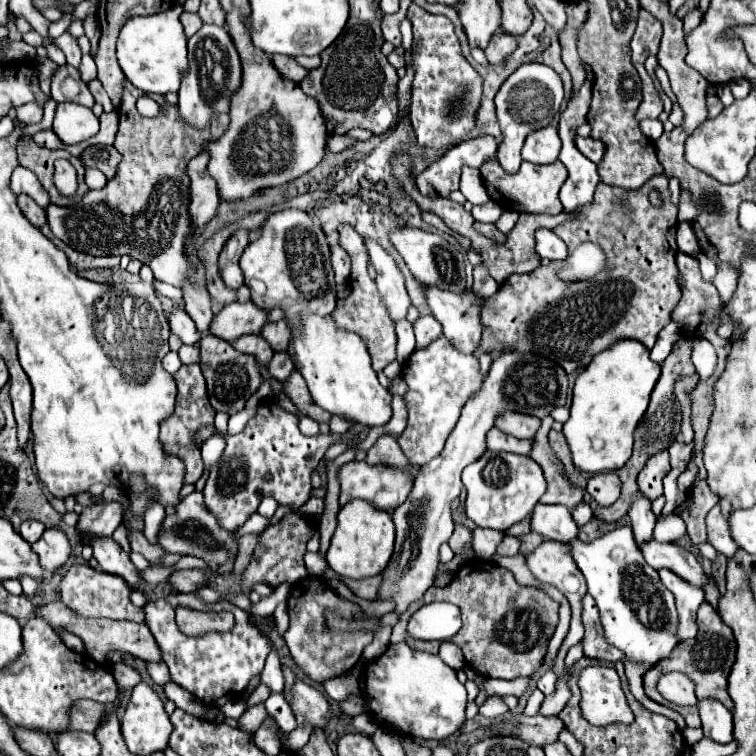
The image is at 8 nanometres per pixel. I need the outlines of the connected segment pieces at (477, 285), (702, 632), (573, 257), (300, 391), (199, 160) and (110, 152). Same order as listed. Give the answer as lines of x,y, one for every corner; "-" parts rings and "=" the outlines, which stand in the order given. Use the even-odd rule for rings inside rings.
480,262
474,266
474,292
480,296
494,296
498,292
500,284
488,274
488,268
=
702,602
700,610
698,610
698,634
696,638
690,640
682,640
680,646
676,646
676,652
672,652
672,656
668,660
662,660
660,664
656,664
656,668
650,668
644,674
644,692
650,700
670,706
676,712
680,712
686,720
686,724
690,728
700,728
700,720
698,720
698,708
696,706
678,706
668,702
666,698
662,698
662,694
658,692
658,680
668,674
668,672
682,672
686,676
690,676
690,680
696,684
696,698
704,700
704,698
716,698
720,700
726,708
732,708
732,698
728,696
728,672
734,664
734,652
736,652
736,642
734,642
734,634
732,630
722,622
722,618
718,616
718,612
708,604
=
588,242
580,244
580,248
576,248
568,256
560,276
564,280
584,280
592,278
594,272
600,272
602,268
604,268
604,254
600,252
600,246
=
292,370
290,378
284,380
284,394
294,402
294,406
296,406
304,416
316,420
318,424
322,424
322,422
328,424
328,422
330,422
332,416
330,416
328,412
320,410
318,406
314,406
314,402
312,402
312,398
310,398
310,392
308,392
308,388
306,388
306,384
304,384
304,378
300,376
298,370
=
200,152
188,164
188,176
192,180
192,204
190,204
190,212
192,212
192,218
194,218
194,232
192,232
192,236
196,236
196,232
200,232
200,228
208,224
206,220
212,220
212,216
216,214
218,202
220,202
216,180
208,174
208,152
=
88,146
82,154
80,160
84,166
88,168
98,168
106,174
106,178
114,178
116,174
116,166
120,162
120,154
116,152
114,146

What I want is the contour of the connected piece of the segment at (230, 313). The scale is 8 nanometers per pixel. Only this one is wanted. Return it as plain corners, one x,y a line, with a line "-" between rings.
252,300
248,302
232,302
224,306
212,322
210,332
220,336
222,340
232,342
242,334
260,334
268,324
268,312
258,308

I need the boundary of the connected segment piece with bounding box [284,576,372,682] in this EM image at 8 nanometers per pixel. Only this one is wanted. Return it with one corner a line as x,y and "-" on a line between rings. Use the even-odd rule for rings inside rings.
308,576
306,580
294,584
290,598
288,598
288,614
290,614
290,626
284,634
284,640
290,648
290,654
294,662
314,680
324,682
328,678
340,676
344,670
350,670
362,656
362,650
366,644
372,642
370,632
360,632
360,636
332,636
328,628
324,628
324,608
340,608
344,616
356,616
360,612
360,606
348,600
342,600
322,578

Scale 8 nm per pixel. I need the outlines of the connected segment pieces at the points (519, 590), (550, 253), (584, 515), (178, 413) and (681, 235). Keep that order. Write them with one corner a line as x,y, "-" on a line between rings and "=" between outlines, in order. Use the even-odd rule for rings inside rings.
468,560
466,564
460,566
446,588
432,586
424,594
424,602
444,600
460,608
462,628
450,642
460,646
466,662
482,676
514,680
534,674
546,656
548,640
558,624
560,604
544,590
520,586
510,570
494,562
=
548,228
536,230
536,252
540,258
548,260
564,260
566,258
566,244
=
582,502
582,504
576,506
576,512
572,512
572,516
574,516
574,520
576,520
578,526
584,526
584,524
588,524
592,520
594,514
592,514
592,508
=
190,364
190,366
182,366
176,374
174,380
178,384
178,396
176,396
176,408
172,412
172,416
168,416
166,420
160,422
160,440
166,448
166,452
178,456
184,464
186,464
186,482
188,484
196,484
202,476
204,464
202,464
202,456
200,456
200,446
196,446
192,440
192,436
196,436
200,432
200,428
204,426
212,426
214,424
214,408
208,402
208,394
206,394
206,382
202,376
202,370
198,364
=
684,222
684,224
678,224
678,248
680,252
688,254
688,256
696,256
700,252
700,246
696,244
696,236
692,236
692,226
690,222

